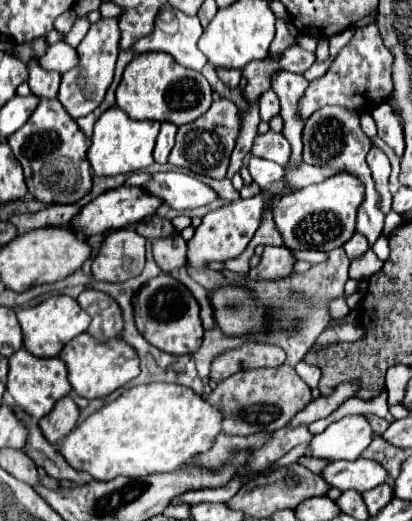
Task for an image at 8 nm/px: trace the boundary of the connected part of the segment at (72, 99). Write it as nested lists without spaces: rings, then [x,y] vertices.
[[[99,19],[97,23],[91,25],[89,33],[85,39],[79,43],[77,51],[81,53],[81,61],[77,67],[61,75],[61,87],[57,99],[61,105],[67,109],[67,113],[75,119],[89,115],[93,109],[97,109],[105,97],[105,91],[109,89],[113,81],[113,71],[115,71],[115,61],[119,55],[119,27],[117,19]]]

